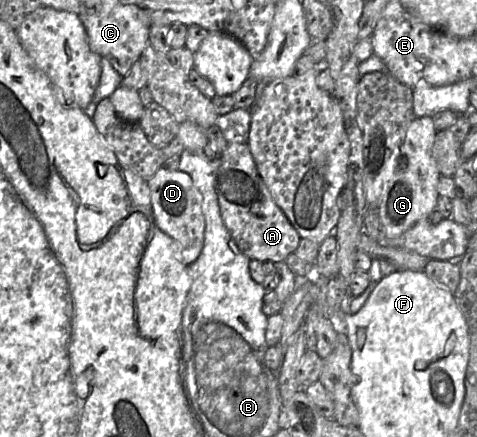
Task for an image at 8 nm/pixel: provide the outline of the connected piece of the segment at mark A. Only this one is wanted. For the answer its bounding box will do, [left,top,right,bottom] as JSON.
[215,143,301,263]

